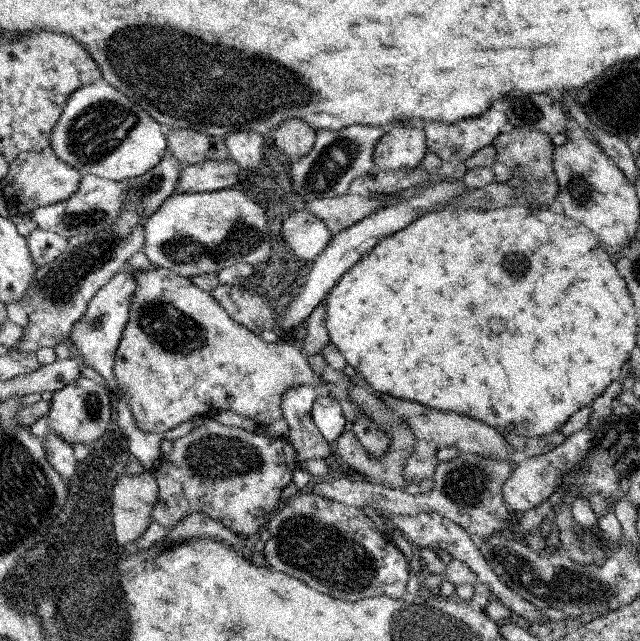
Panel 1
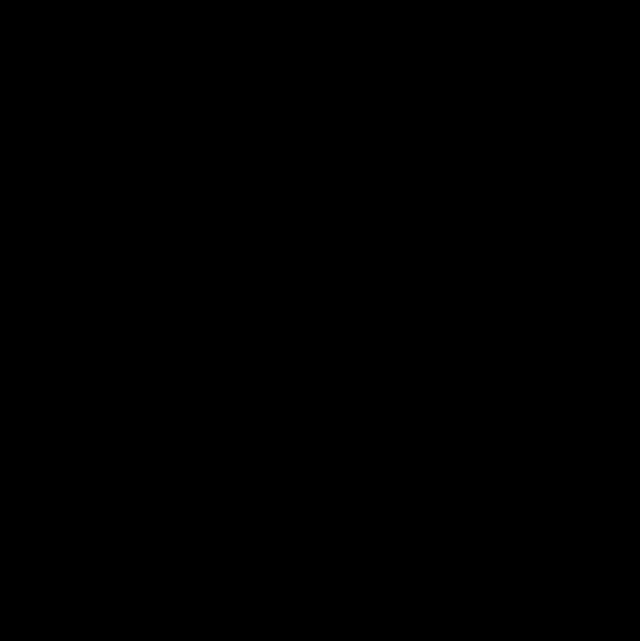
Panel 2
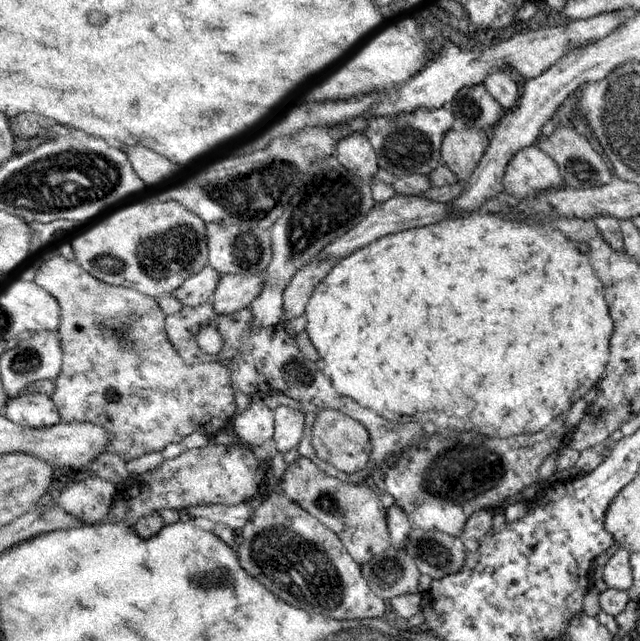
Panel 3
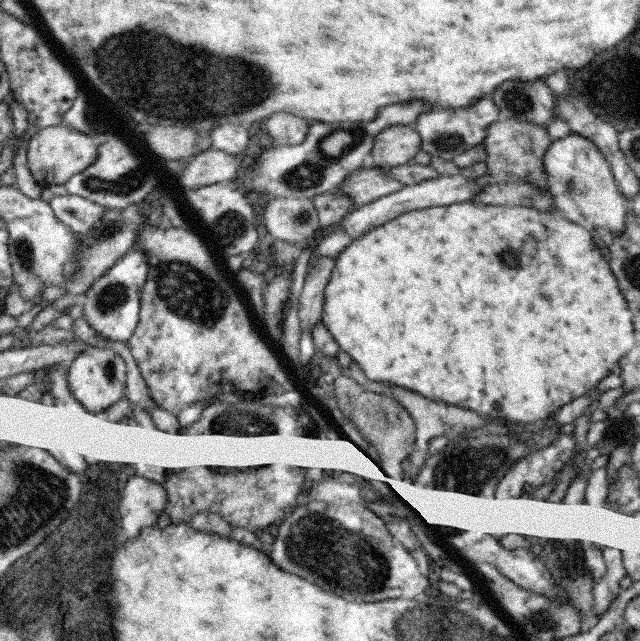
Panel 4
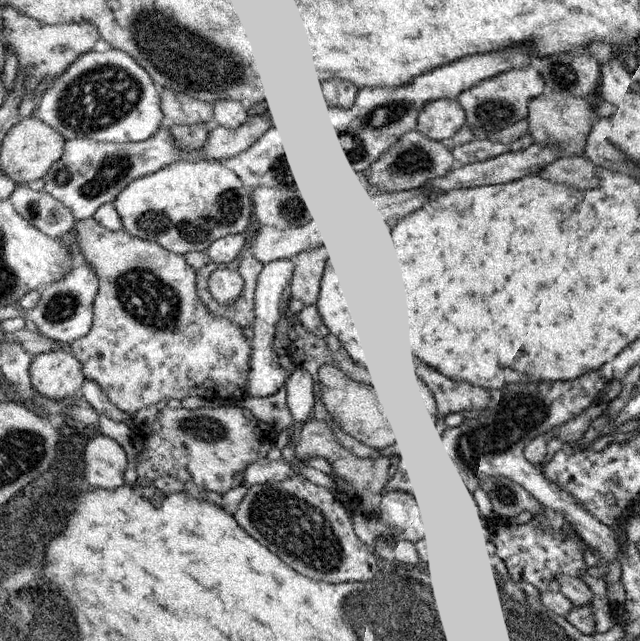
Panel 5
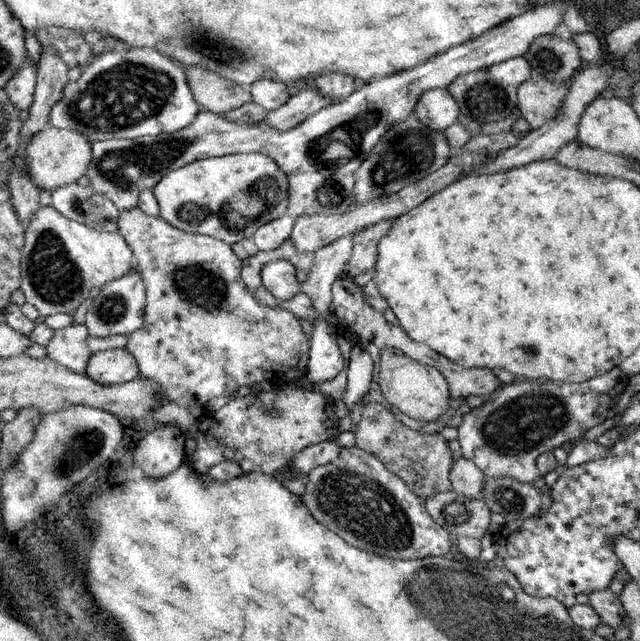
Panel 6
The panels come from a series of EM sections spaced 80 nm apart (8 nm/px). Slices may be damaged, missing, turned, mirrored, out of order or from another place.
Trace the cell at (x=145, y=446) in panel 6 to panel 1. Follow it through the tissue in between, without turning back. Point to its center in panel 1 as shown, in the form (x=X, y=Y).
(x=134, y=496)

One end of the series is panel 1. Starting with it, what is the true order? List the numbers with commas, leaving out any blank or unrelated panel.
1, 4, 5, 6, 3

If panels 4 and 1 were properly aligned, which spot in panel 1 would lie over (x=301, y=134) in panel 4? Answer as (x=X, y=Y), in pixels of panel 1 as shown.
(x=311, y=140)

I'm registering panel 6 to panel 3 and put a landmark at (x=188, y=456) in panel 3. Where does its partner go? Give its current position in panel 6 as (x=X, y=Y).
(x=259, y=401)

